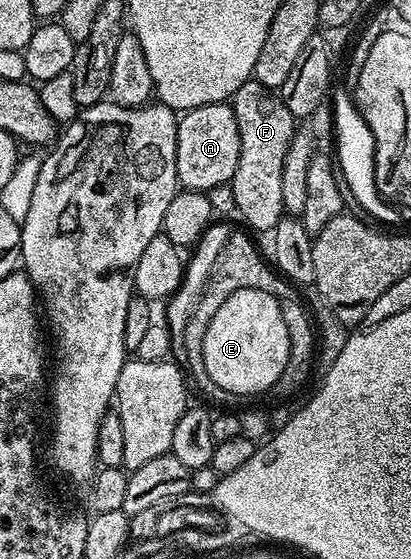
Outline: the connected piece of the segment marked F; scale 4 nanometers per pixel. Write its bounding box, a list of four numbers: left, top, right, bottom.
[229,80,296,232]

